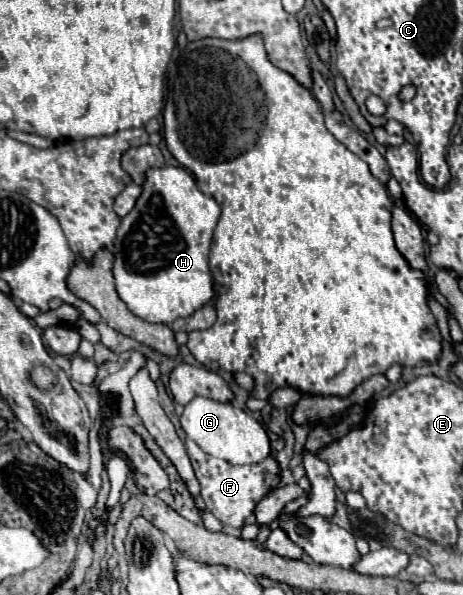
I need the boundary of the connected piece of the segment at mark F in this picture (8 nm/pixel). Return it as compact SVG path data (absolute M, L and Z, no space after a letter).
M189 438L185 440L185 446L187 446L187 454L191 458L195 476L201 484L201 498L205 502L205 508L227 526L241 528L245 518L253 512L253 506L267 494L267 488L271 488L279 482L279 466L273 456L269 456L269 458L265 458L265 462L259 462L253 466L233 466L225 460L205 454Z

